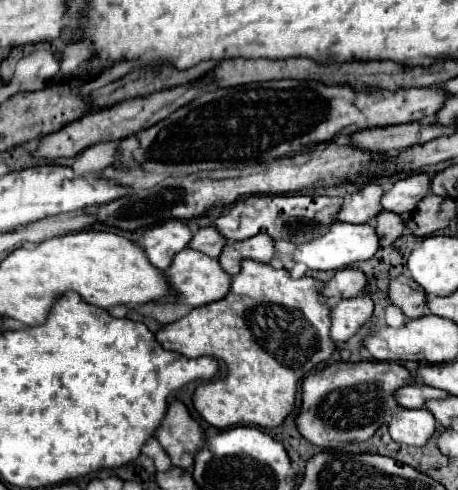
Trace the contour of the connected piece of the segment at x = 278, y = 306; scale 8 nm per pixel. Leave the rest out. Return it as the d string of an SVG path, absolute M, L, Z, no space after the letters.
M242 261L242 271L232 277L230 293L210 305L192 309L186 317L162 327L156 337L168 351L182 353L186 357L214 357L228 367L228 375L218 383L200 385L194 393L196 411L214 427L228 429L234 425L258 425L278 427L292 413L296 403L298 381L318 369L336 351L336 343L330 339L330 313L332 309L320 303L320 291L324 283L312 277L292 279L286 269L274 269L272 265L258 261Z

